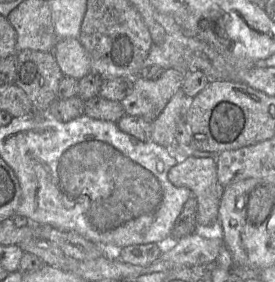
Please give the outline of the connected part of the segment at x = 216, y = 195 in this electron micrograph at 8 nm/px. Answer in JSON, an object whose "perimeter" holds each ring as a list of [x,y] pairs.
{"perimeter":[[[188,157],[169,170],[168,179],[177,187],[188,188],[196,197],[198,227],[208,226],[218,220],[223,189],[218,182],[214,159]]]}

